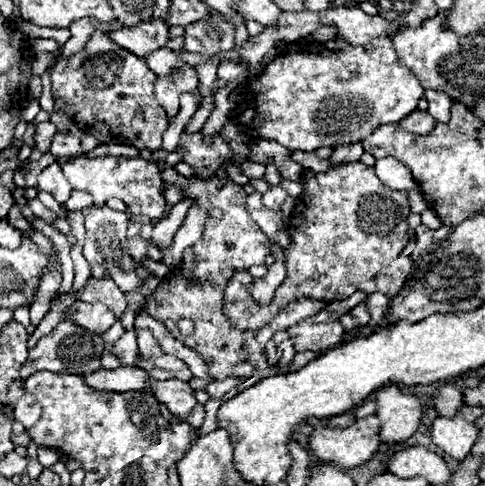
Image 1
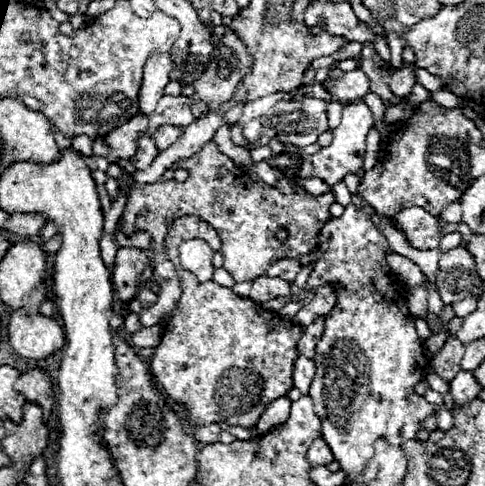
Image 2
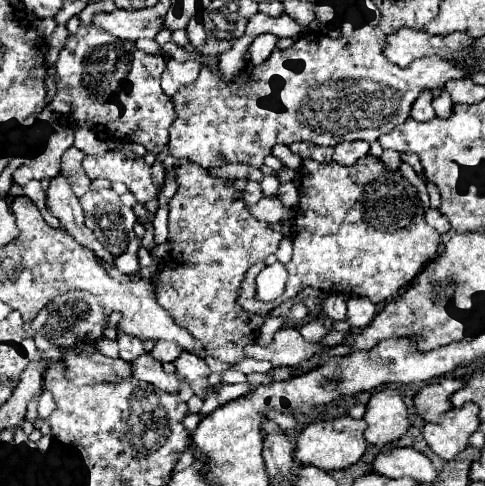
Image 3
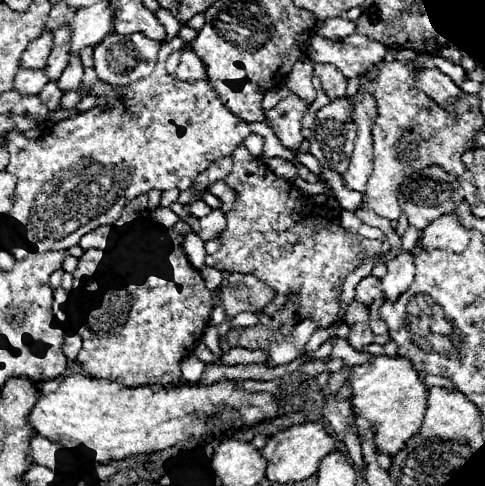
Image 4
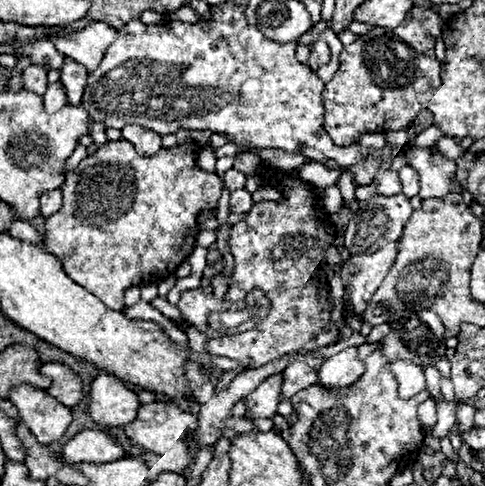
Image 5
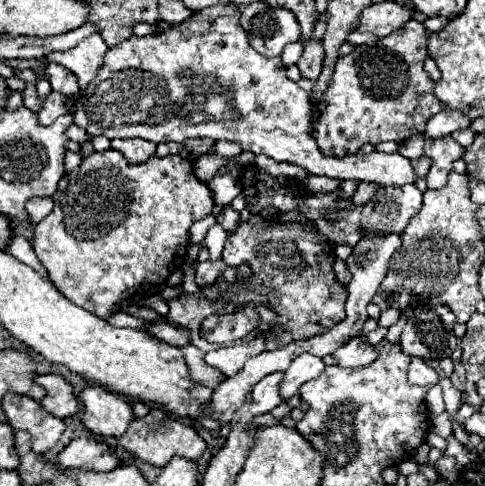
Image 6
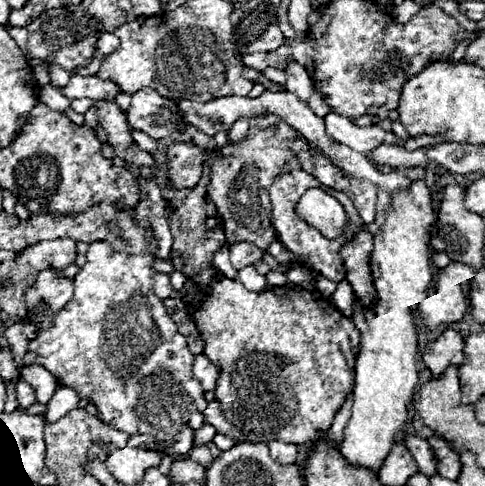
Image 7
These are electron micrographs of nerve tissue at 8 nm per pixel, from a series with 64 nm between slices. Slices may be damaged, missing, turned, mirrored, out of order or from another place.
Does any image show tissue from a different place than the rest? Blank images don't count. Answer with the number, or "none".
none

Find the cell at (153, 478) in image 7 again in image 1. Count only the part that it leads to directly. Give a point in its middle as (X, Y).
(420, 122)

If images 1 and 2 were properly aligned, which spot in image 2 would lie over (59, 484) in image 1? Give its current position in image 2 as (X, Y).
(64, 10)

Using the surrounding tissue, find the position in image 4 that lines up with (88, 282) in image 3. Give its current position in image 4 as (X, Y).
(387, 178)

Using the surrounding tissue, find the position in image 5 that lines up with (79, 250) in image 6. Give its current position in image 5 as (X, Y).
(87, 238)

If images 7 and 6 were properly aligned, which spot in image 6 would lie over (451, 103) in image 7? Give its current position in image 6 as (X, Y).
(282, 481)

